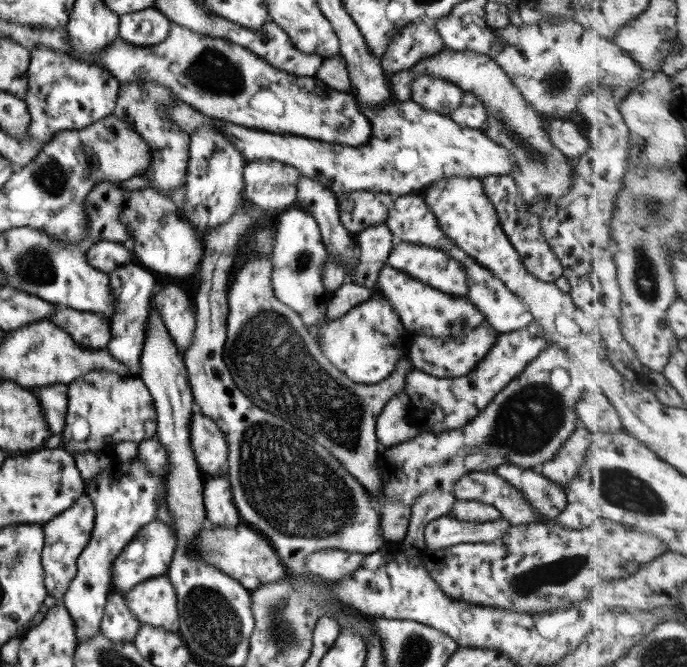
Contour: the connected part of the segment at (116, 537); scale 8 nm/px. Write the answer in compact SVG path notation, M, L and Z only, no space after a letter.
M138 457L126 463L114 460L110 467L96 474L92 482L85 483L84 493L94 504L94 529L88 544L78 557L76 576L61 600L76 627L77 641L86 641L88 637L101 631L100 621L113 588L111 576L114 558L124 550L124 546L136 536L140 528L156 521L160 502L158 490L158 475L150 473L150 469Z

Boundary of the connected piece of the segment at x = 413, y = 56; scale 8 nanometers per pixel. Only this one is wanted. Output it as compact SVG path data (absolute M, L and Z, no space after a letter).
M420 22L400 28L390 38L388 50L380 62L387 75L400 73L412 68L412 64L418 64L420 60L445 49L444 41L434 26L429 27Z

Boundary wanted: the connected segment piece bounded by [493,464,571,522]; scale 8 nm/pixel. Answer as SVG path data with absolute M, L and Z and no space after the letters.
M503 464L497 466L493 472L512 483L524 495L524 499L540 515L541 522L556 519L571 500L562 486L542 476L539 470Z

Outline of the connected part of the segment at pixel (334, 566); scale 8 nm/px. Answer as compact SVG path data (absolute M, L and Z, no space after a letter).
M320 549L306 557L306 568L324 580L339 580L344 575L356 572L362 565L364 554L342 549Z

